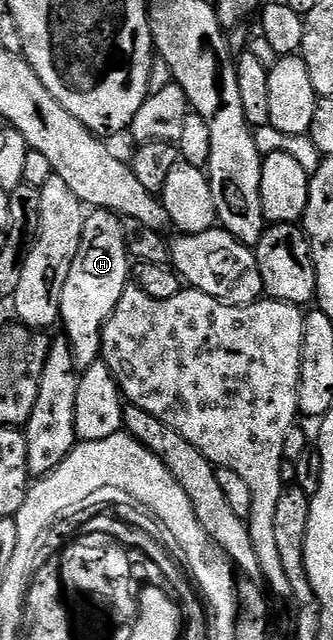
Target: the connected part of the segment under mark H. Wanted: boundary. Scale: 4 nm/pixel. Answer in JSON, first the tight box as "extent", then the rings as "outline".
{"extent":[60,208,132,371],"outline":[[[100,208],[87,212],[78,258],[74,261],[74,269],[68,271],[68,283],[64,283],[64,295],[60,299],[60,325],[61,328],[66,328],[64,336],[70,343],[75,369],[81,371],[92,367],[92,363],[96,363],[101,358],[102,328],[106,326],[112,311],[116,311],[116,303],[120,303],[120,295],[124,295],[131,277],[132,258],[126,250],[126,227],[119,214]]]}

